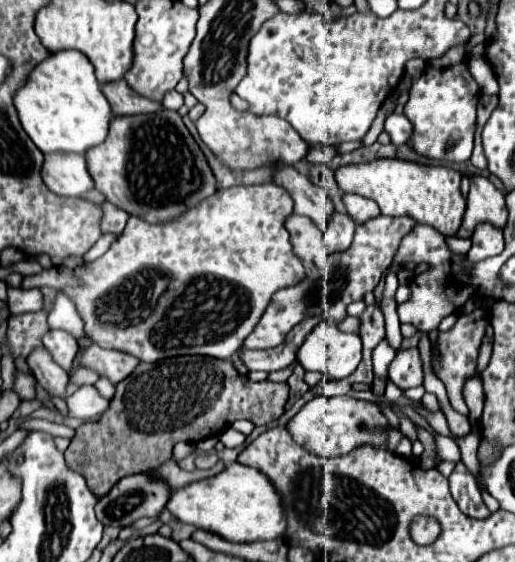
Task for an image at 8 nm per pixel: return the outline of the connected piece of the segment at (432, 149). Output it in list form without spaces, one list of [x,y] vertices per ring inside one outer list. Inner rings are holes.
[[[465,45],[455,47],[443,55],[443,59],[433,59],[427,63],[423,75],[411,85],[409,101],[405,103],[403,115],[411,121],[413,133],[407,141],[407,147],[411,147],[415,153],[427,159],[435,161],[447,161],[447,163],[463,163],[471,157],[473,151],[473,135],[475,135],[475,109],[477,109],[477,85],[471,79],[471,73],[467,71],[467,53]]]

